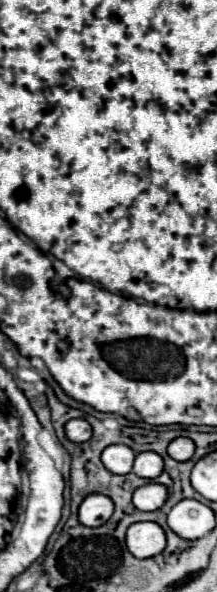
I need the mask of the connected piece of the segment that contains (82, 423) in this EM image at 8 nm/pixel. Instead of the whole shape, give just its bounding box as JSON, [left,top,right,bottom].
[65,419,91,443]

